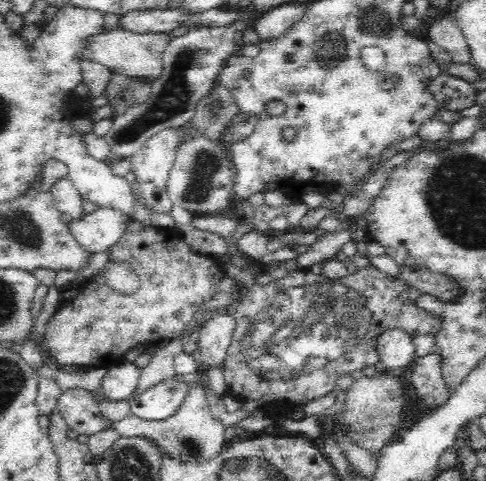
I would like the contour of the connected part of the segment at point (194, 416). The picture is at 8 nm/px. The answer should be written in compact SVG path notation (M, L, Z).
M190 383L190 385L192 385L192 388L189 389L188 397L185 397L184 403L181 403L176 413L167 420L155 422L144 421L130 414L125 419L121 419L121 421L113 422L112 429L123 437L143 437L149 439L153 444L158 446L161 452L171 456L178 462L193 464L195 461L215 459L215 457L219 456L219 453L223 452L226 427L212 415L207 399L205 398L205 384Z

